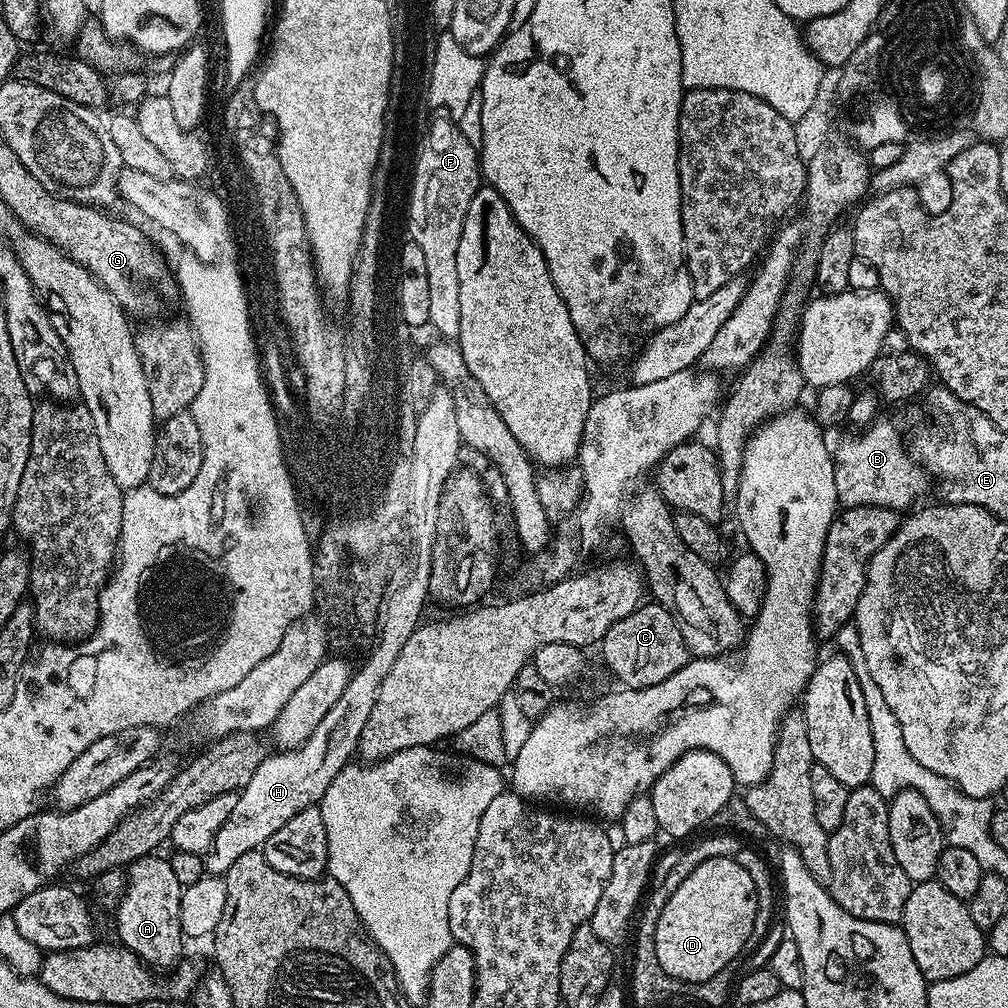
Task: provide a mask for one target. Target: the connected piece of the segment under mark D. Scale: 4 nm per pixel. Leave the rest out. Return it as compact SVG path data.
M709 855L670 894L666 906L658 917L658 926L655 931L655 949L658 954L659 965L666 974L678 980L683 980L685 985L706 982L714 974L723 973L725 967L744 947L748 939L753 939L756 931L756 887L754 878L746 874L744 867L731 855Z

